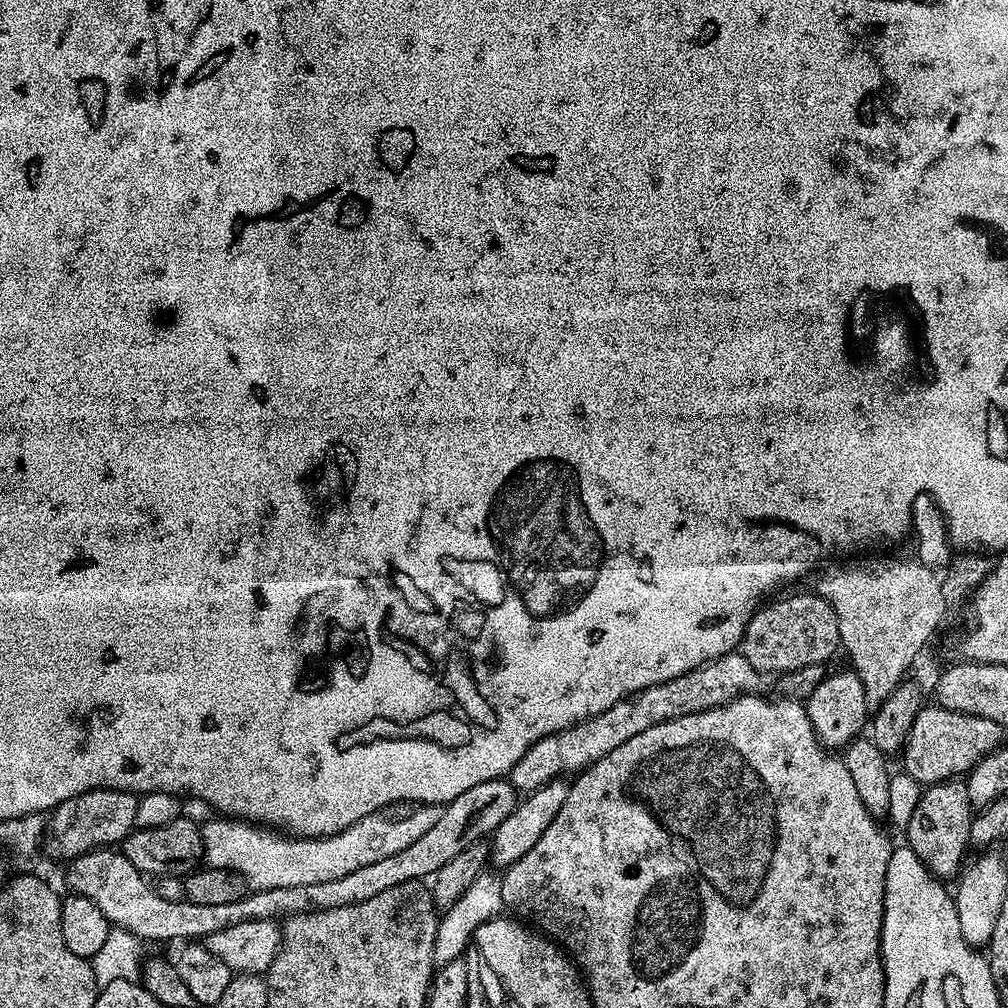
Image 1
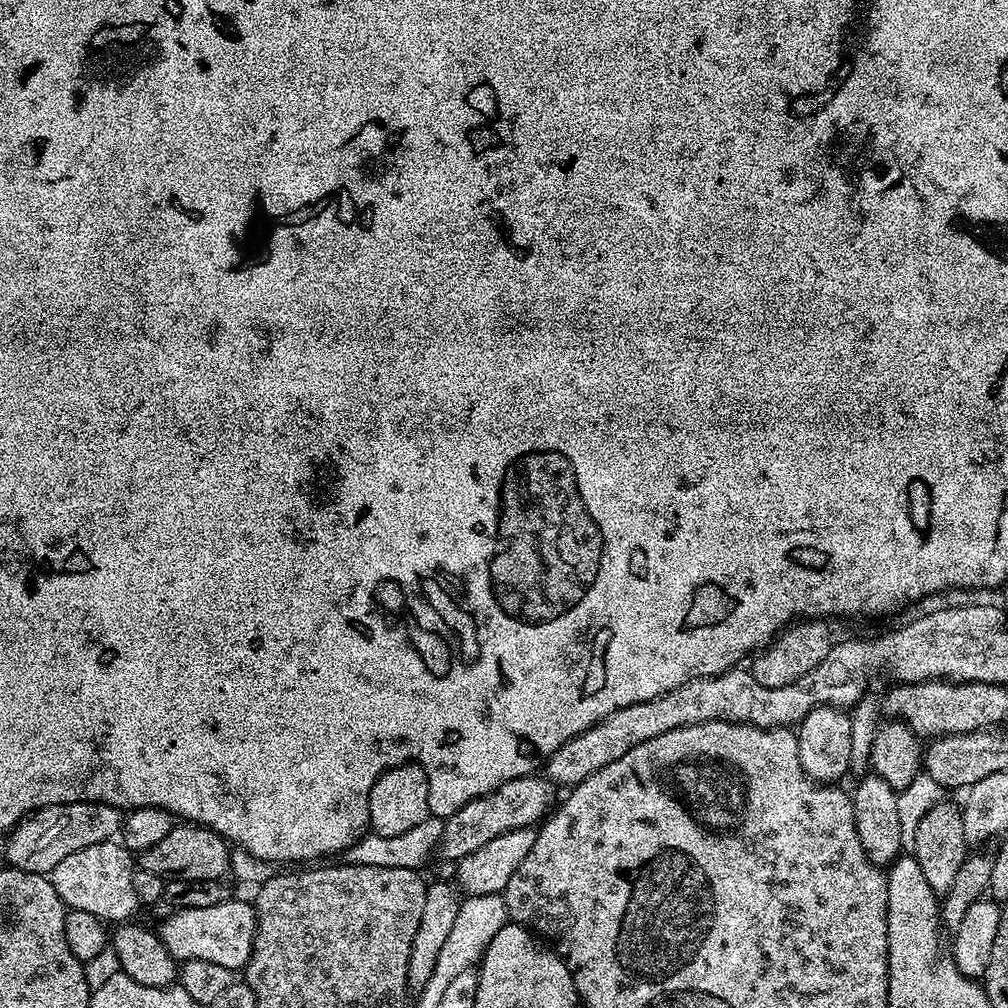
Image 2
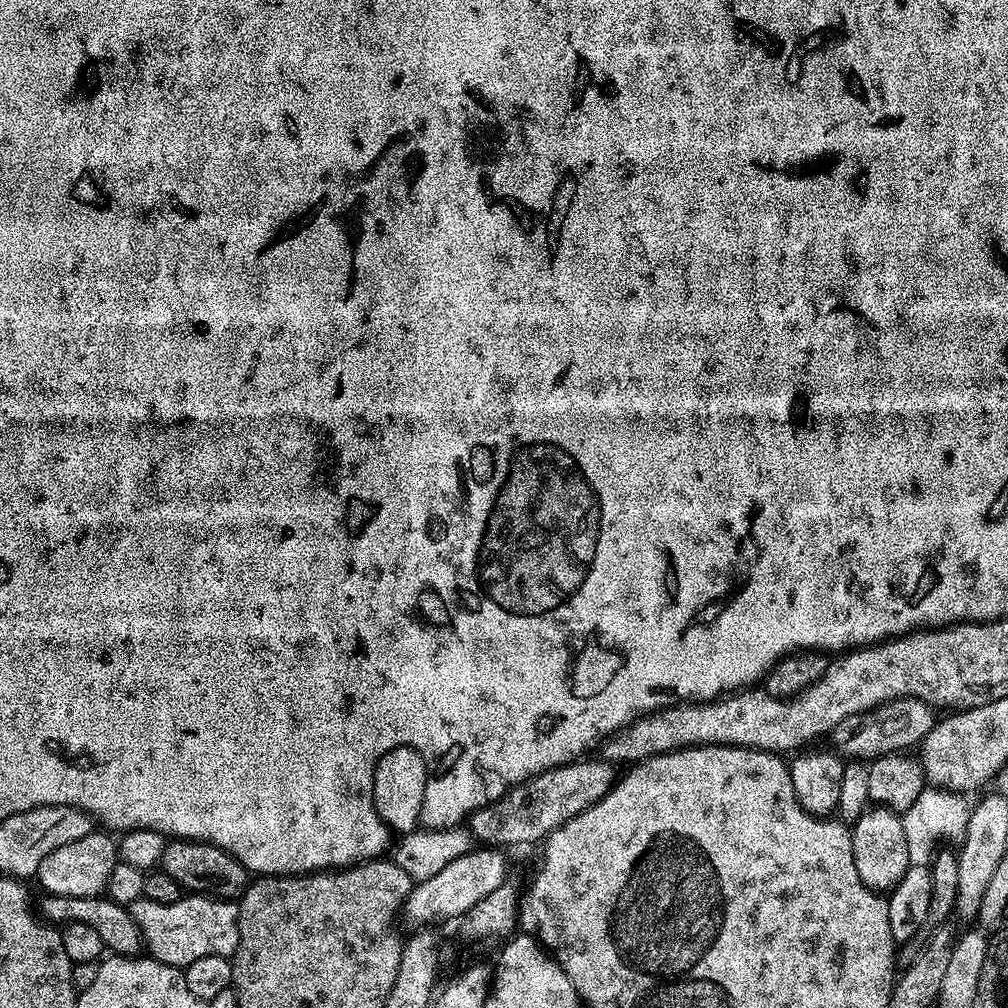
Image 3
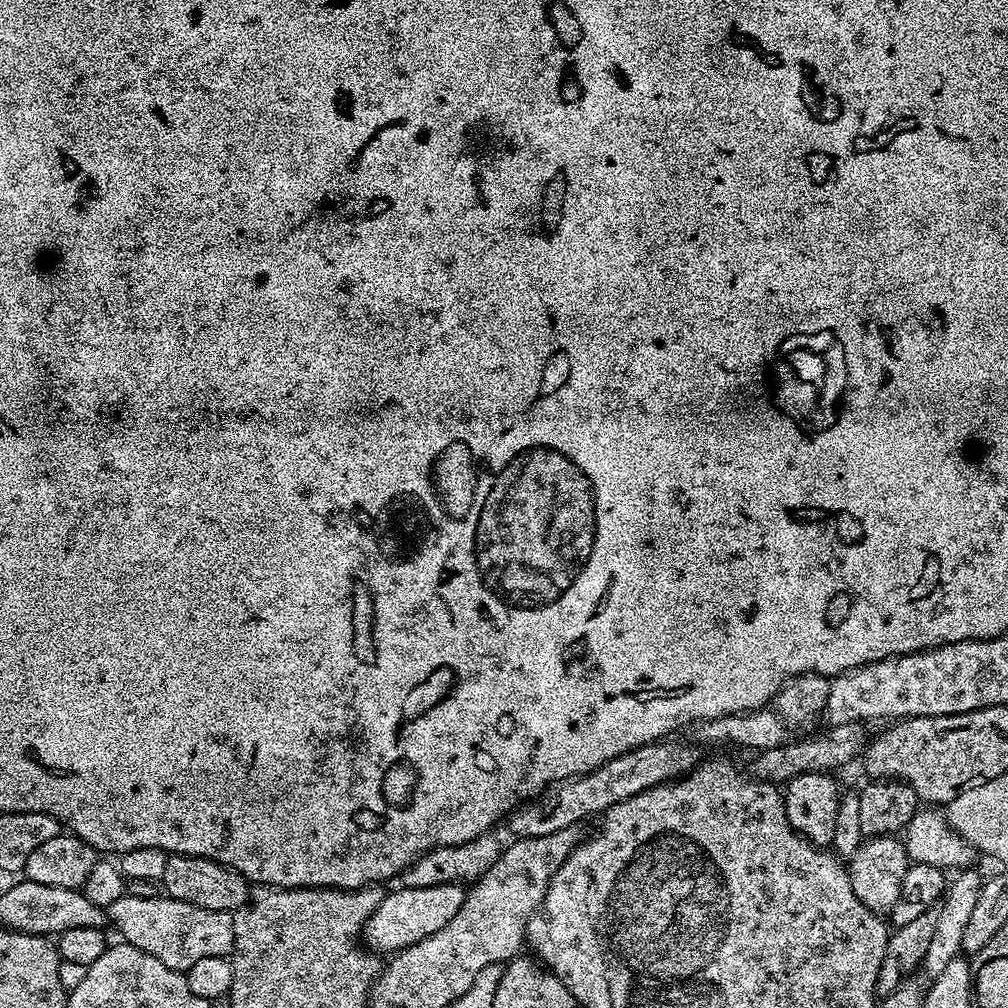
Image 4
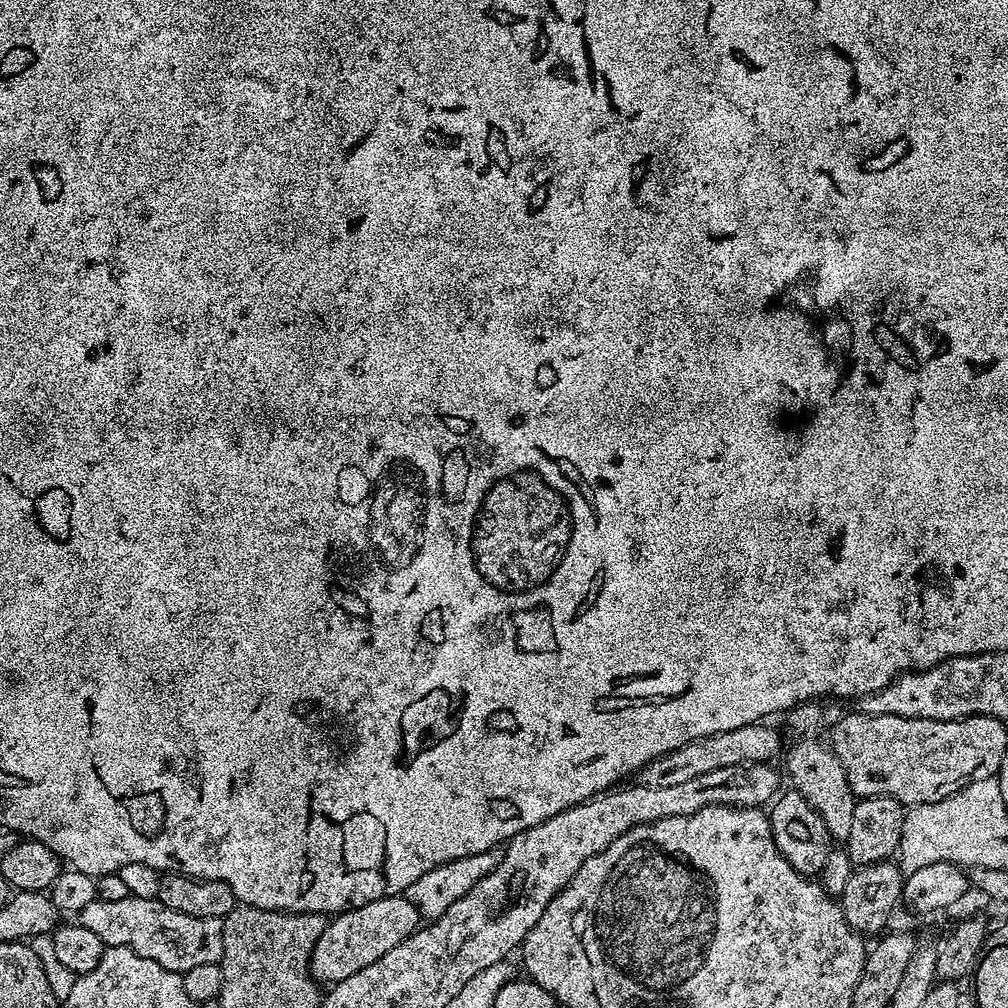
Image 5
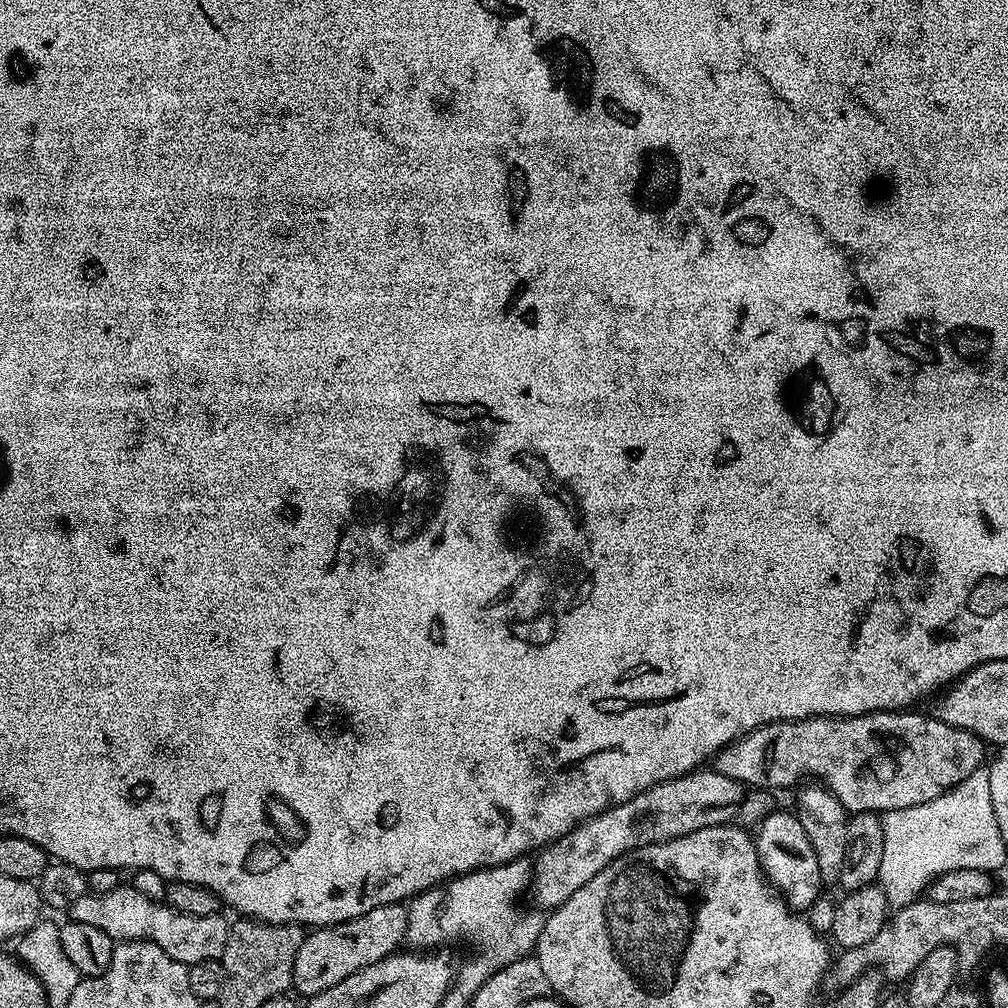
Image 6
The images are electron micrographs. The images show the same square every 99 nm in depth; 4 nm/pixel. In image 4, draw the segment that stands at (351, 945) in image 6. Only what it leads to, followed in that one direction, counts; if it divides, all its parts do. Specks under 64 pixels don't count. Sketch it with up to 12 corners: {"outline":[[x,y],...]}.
{"outline":[[459,883],[389,891],[364,923],[373,953],[395,954],[458,914]]}

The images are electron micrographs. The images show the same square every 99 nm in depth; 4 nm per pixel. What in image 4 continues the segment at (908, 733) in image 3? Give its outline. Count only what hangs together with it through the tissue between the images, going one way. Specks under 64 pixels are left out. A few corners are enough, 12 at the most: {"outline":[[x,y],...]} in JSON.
{"outline":[[834,724],[822,736],[763,749],[751,775],[777,786],[859,757],[870,732]]}

